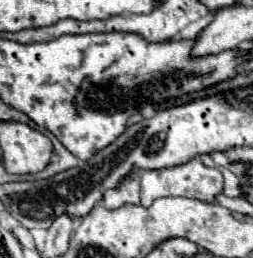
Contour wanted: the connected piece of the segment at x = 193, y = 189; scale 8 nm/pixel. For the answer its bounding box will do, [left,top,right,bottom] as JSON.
[140,158,222,206]

